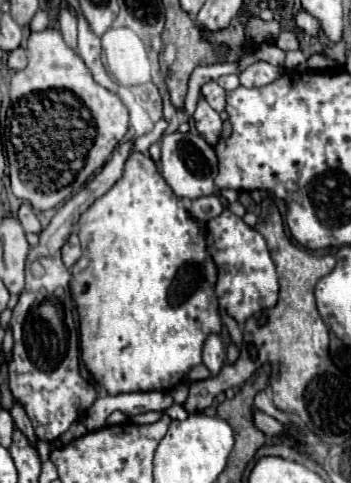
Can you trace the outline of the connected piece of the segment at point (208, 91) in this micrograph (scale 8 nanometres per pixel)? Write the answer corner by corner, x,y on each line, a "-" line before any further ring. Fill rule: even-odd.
209,81
201,87
201,95
203,99
217,111
221,113
225,109
225,91
215,83
215,81

